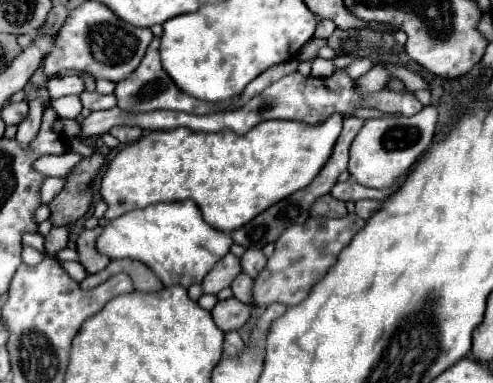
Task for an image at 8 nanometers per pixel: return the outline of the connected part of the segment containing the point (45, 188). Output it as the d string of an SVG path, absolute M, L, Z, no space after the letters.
M47 177L41 185L41 203L49 203L65 187L65 177Z

